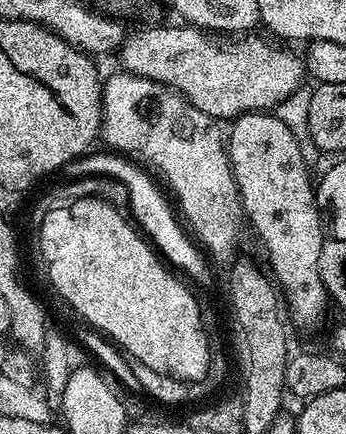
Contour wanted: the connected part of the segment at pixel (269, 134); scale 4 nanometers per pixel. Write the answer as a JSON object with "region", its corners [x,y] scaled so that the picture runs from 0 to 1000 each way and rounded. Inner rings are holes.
{"region":[[[795,260],[691,265],[685,274],[668,276],[665,293],[671,304],[656,304],[653,311],[659,373],[671,378],[671,406],[694,447],[694,475],[705,479],[714,521],[740,530],[740,541],[775,585],[775,606],[786,613],[780,634],[795,659],[815,673],[829,733],[841,742],[847,735],[867,753],[913,753],[936,735],[936,714],[954,707],[954,682],[936,661],[931,622],[942,553],[931,488],[913,472],[908,412],[890,406],[879,353],[855,323],[858,304],[821,286]]]}

